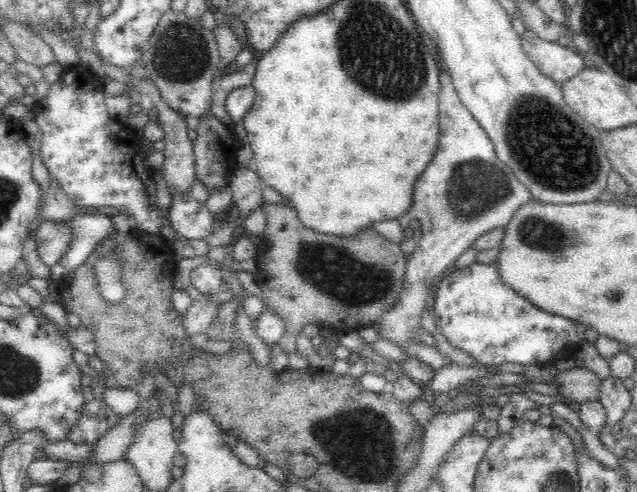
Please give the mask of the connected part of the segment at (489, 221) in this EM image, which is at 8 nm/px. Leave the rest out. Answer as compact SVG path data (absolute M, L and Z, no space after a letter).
M440 71L439 130L438 147L434 157L430 159L426 169L414 179L410 207L397 217L402 227L419 222L421 238L416 241L413 252L406 256L406 273L404 273L404 283L398 295L398 302L391 309L385 310L382 318L372 325L372 328L378 332L378 340L388 340L400 348L406 343L435 346L433 336L423 328L421 323L434 277L441 275L448 266L454 264L455 259L470 247L474 237L480 237L480 234L486 231L504 227L518 206L526 201L532 201L530 190L518 182L514 172L496 158L490 138L460 102L454 90L452 78L446 71Z

